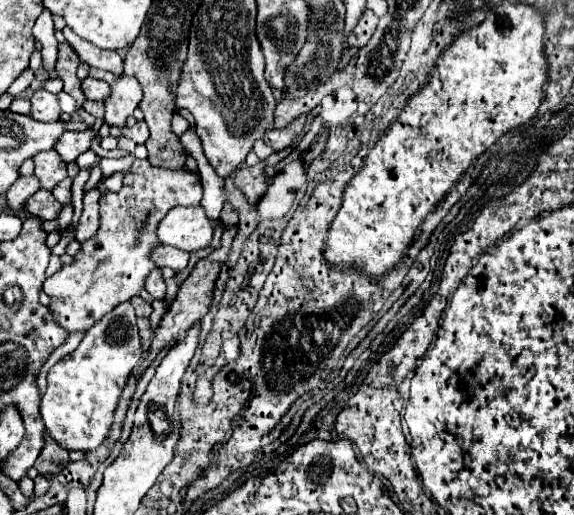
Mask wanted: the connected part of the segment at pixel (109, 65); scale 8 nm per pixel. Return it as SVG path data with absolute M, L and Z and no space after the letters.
M64 27L64 37L66 41L74 47L74 51L78 53L80 61L88 63L90 67L98 67L98 69L106 69L114 75L122 75L122 65L124 65L124 59L120 57L120 53L116 51L106 51L106 49L100 49L100 47L94 47L92 43L80 39L70 27Z

